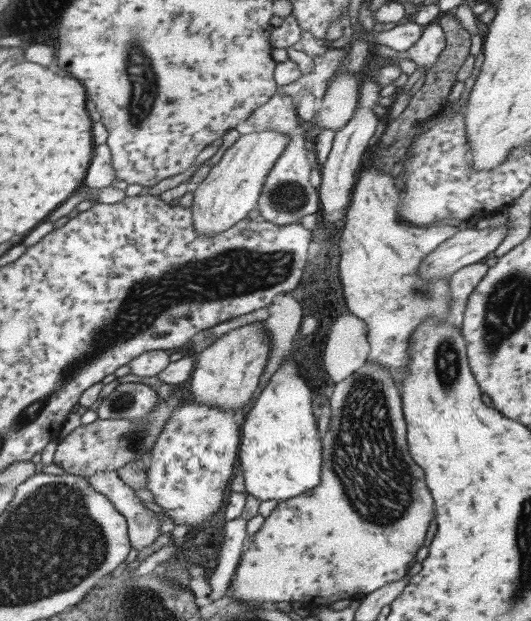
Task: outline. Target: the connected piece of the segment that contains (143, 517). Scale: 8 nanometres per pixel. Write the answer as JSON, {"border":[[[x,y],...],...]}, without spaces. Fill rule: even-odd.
{"border":[[[102,471],[87,478],[94,491],[102,493],[127,519],[127,530],[132,547],[141,550],[160,534],[160,515],[146,508],[140,501],[151,502],[154,496],[148,489],[128,487],[116,471]]]}

